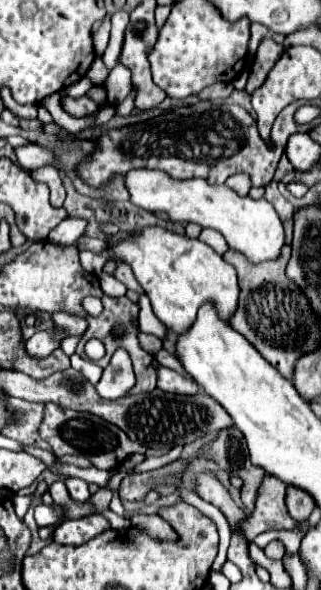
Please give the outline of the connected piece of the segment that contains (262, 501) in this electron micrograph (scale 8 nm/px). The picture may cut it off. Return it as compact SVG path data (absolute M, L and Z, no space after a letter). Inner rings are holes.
M265 475L255 503L255 515L245 517L237 531L247 539L253 541L259 533L269 529L295 529L299 523L291 519L287 507L285 507L285 491L287 485L279 479L271 479Z

